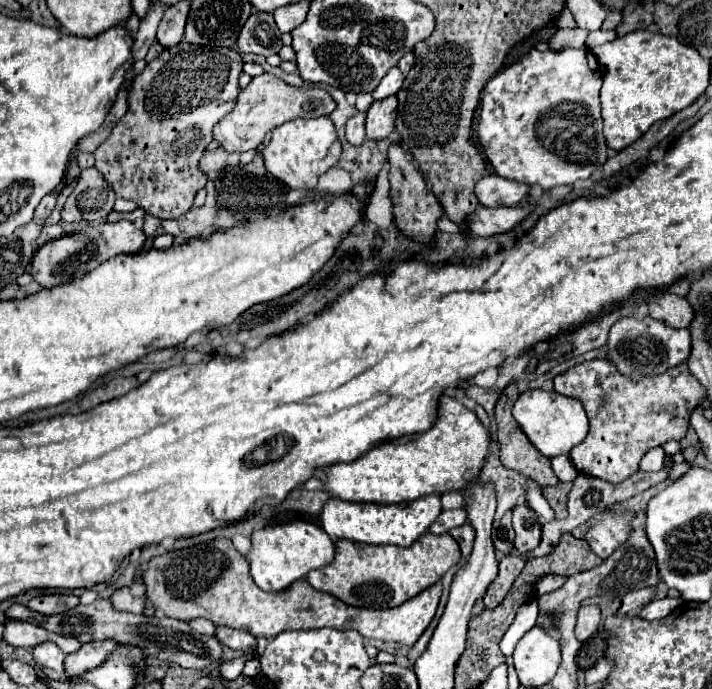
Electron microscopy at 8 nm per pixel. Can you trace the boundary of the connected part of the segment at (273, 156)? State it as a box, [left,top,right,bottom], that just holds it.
[262,116,342,190]

